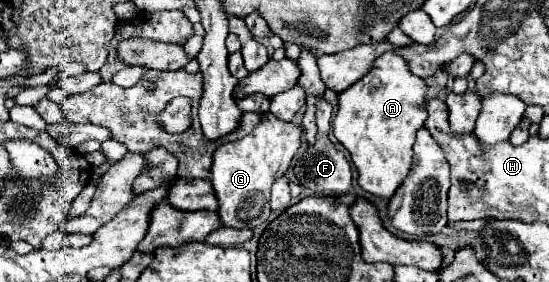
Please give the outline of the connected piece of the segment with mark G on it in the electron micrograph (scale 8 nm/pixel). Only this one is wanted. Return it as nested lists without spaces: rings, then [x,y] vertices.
[[[272,112],[260,114],[258,126],[236,142],[222,144],[214,150],[212,162],[212,186],[220,202],[220,220],[230,228],[256,228],[270,216],[270,188],[284,176],[302,142],[302,126],[284,122]]]

